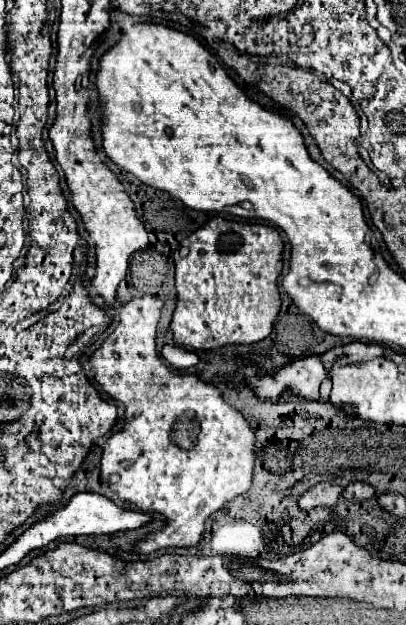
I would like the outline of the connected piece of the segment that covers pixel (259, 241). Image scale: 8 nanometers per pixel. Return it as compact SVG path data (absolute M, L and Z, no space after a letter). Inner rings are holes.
M213 217L195 233L191 233L175 253L175 285L177 309L171 319L171 331L177 345L193 349L217 349L223 345L249 345L259 343L273 331L273 321L281 309L277 277L283 269L281 263L283 241L273 227L227 221Z

